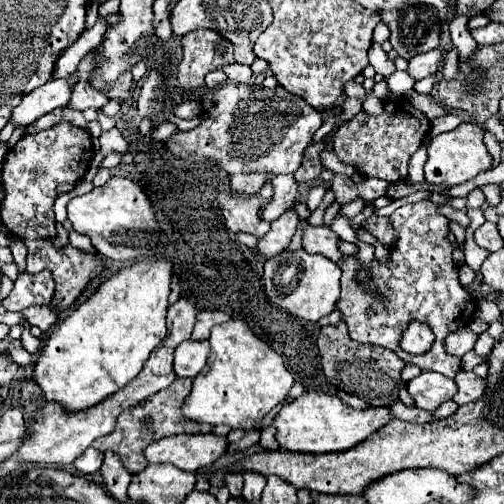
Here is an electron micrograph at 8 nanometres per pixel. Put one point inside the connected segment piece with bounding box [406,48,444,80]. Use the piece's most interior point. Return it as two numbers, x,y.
425,64

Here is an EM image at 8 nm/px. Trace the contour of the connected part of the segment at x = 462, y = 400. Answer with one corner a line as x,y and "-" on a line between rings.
460,370
458,376
454,378
454,382
456,382
456,386
458,386
456,404
460,404
460,406
478,400
478,398
484,394
484,388
486,388
484,378
476,376
476,374
470,372
470,370

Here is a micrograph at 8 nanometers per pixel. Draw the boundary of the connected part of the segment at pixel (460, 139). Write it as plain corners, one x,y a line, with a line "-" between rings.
462,122
452,132
438,134
428,144
428,160
424,164
424,176
432,184
456,186
472,180
476,174
486,170
492,164
492,156
488,154
482,142
482,128
474,122

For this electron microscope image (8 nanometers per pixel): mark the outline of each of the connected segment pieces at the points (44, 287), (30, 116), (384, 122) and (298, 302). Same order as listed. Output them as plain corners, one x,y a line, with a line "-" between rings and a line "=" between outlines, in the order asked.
38,272
38,274
20,274
10,296
2,302
2,306
10,312
20,312
22,308
28,308
32,304
48,304
54,296
54,278
50,278
50,272
=
72,74
68,80
52,78
38,90
32,90
30,94
26,94
26,98
22,98
22,102
16,106
14,114
10,116
10,122
14,124
14,128
30,126
44,114
48,114
56,108
64,108
70,102
72,86
76,82
78,82
78,74
=
396,100
384,104
384,112
380,116
358,112
348,124
338,128
332,142
336,156
354,166
360,174
382,178
386,182
402,182
408,176
408,160
418,150
428,130
430,122
424,114
416,114
408,102
404,104
404,100
=
304,250
282,252
264,262
264,290
274,306
288,310
302,320
318,322
336,306
340,296
340,268
324,256
308,254

